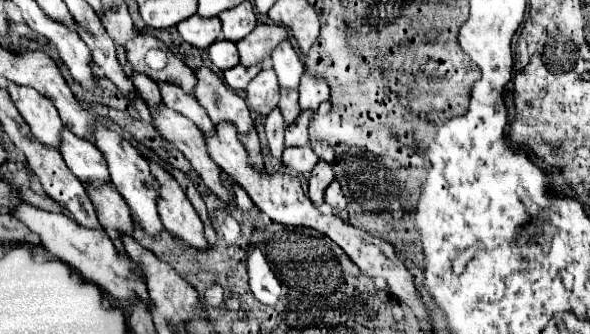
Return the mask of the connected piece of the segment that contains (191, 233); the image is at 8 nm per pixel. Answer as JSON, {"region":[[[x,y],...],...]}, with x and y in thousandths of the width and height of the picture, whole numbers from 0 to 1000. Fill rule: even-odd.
{"region":[[[256,488],[256,512],[263,536],[273,548],[266,626],[269,626],[280,686],[290,698],[293,716],[310,722],[314,734],[341,757],[351,751],[354,734],[344,698],[344,668],[337,644],[331,638],[327,614],[320,608],[320,596],[314,590],[303,548],[266,488]]]}

